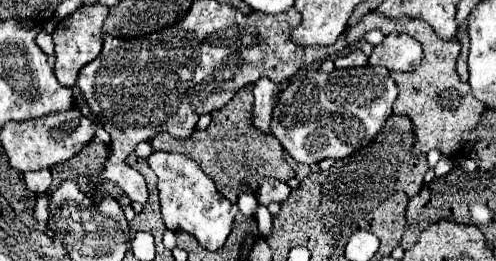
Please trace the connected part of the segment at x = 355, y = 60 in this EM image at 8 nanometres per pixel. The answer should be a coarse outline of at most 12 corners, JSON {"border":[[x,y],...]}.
{"border":[[358,51],[348,53],[346,57],[336,57],[334,65],[362,67],[368,63],[366,55],[358,55]]}

